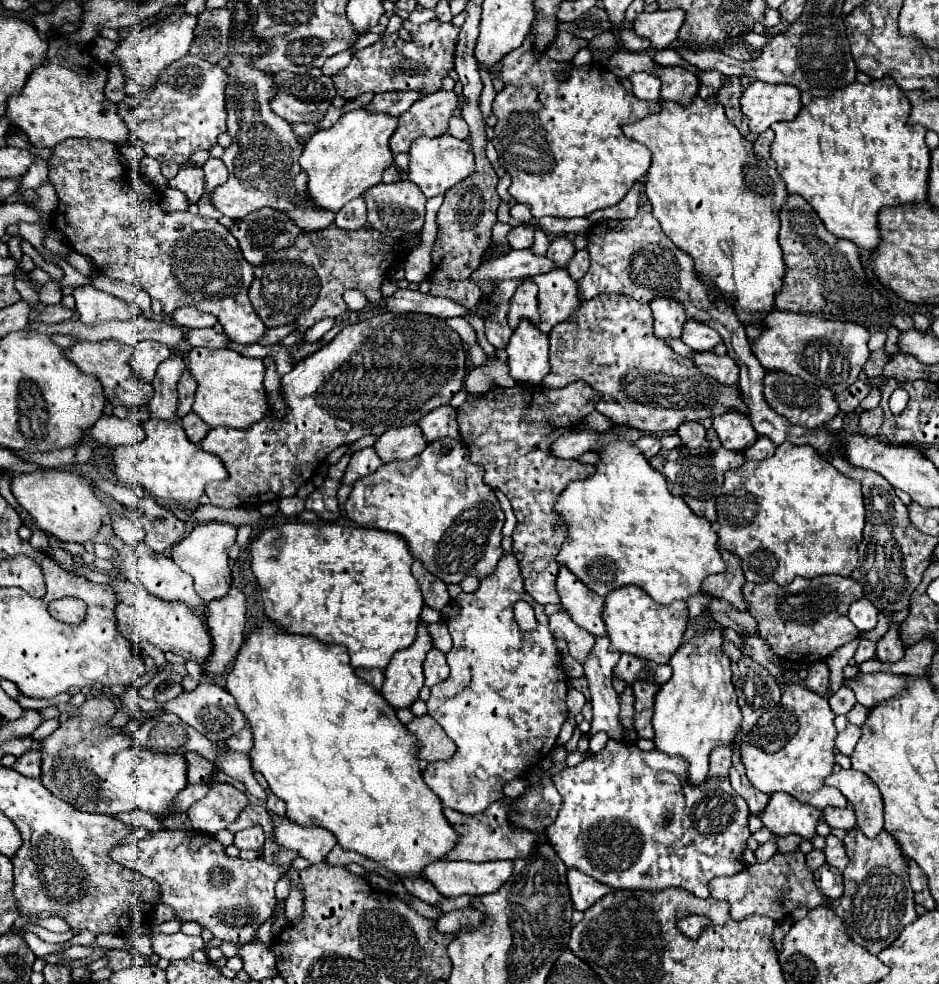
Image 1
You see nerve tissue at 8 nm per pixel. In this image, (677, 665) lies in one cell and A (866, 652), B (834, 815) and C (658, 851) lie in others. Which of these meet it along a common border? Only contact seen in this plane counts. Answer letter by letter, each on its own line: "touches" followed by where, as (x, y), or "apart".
A: apart
B: apart
C: touches (687, 763)

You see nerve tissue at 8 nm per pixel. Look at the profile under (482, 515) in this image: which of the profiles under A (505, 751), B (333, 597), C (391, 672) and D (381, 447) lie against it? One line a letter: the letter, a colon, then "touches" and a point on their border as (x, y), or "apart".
A: touches (494, 569)
B: touches (389, 531)
C: apart
D: touches (406, 459)

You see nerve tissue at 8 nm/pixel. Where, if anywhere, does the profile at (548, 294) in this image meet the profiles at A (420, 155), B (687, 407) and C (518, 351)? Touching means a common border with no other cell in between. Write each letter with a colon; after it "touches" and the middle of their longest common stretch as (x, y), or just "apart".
A: apart
B: touches (566, 319)
C: touches (540, 329)

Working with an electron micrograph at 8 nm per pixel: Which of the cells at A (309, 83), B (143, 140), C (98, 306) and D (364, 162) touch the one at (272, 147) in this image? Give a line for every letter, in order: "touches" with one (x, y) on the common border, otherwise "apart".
A: touches (271, 98)
B: touches (225, 96)
C: apart
D: touches (306, 187)

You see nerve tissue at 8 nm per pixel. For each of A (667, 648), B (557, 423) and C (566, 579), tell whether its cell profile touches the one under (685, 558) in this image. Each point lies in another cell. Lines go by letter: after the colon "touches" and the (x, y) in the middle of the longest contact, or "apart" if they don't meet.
A: touches (646, 594)
B: touches (560, 515)
C: touches (581, 580)

